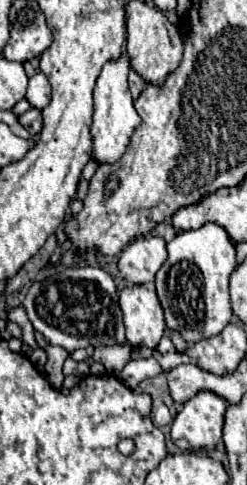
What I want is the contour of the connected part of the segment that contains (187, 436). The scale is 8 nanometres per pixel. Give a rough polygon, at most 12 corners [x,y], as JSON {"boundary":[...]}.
{"boundary":[[212,391],[190,397],[172,423],[180,449],[222,439],[226,401]]}

